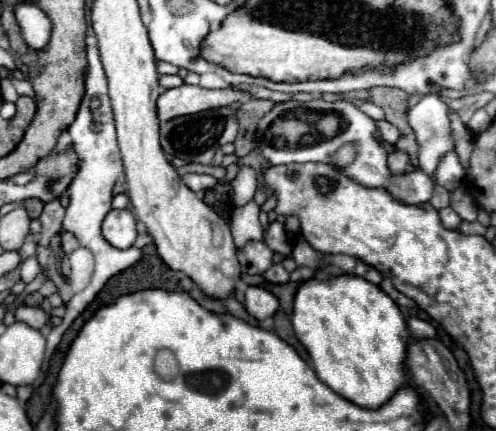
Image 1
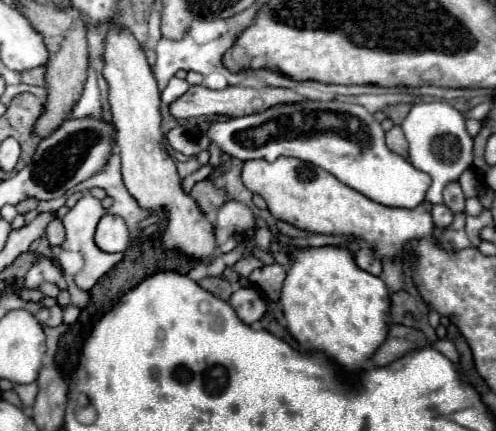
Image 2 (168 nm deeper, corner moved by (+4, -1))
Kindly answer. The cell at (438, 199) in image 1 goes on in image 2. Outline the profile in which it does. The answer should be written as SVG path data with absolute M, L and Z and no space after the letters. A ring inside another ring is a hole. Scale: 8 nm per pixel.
M422 101L410 109L408 117L402 123L402 131L410 145L410 163L432 177L426 201L442 203L442 191L448 181L458 181L466 171L466 165L468 169L472 167L474 139L466 131L462 113L444 101Z

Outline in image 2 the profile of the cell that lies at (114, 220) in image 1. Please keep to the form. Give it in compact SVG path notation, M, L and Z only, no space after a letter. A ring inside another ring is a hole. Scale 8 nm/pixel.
M104 215L96 227L96 245L106 253L122 253L130 243L130 233L122 217Z

